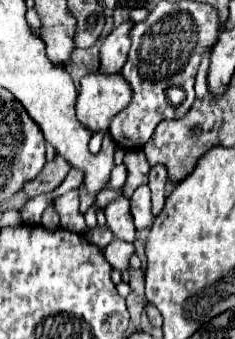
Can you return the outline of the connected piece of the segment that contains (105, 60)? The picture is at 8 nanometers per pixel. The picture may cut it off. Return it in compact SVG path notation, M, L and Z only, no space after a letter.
M126 20L118 28L114 28L112 34L104 40L104 44L100 48L98 72L116 74L124 66L128 50L130 50L130 30L132 30L132 22Z

